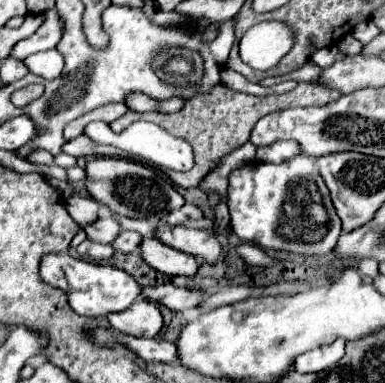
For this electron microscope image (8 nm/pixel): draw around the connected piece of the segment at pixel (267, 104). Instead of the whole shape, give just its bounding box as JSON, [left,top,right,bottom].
[111,81,341,187]

